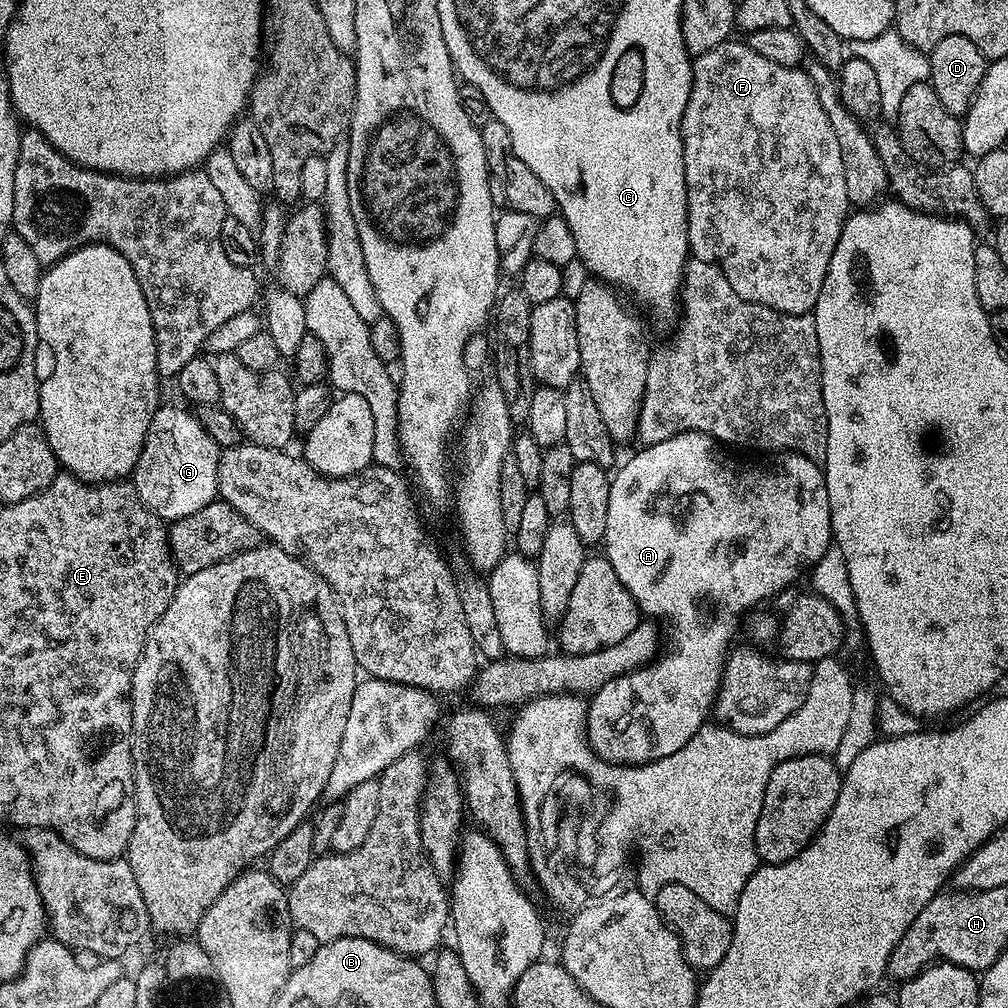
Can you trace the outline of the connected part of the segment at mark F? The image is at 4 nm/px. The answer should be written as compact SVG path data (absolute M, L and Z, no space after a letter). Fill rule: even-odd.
M736 38L725 40L724 43L706 50L701 56L692 60L692 89L690 98L686 102L686 110L680 117L680 137L684 143L684 177L688 195L688 247L691 255L697 260L717 264L722 274L726 274L726 282L734 286L734 294L738 294L743 300L791 316L809 315L818 302L818 294L822 290L830 258L834 254L834 246L842 234L844 221L850 215L850 205L846 194L842 150L838 150L838 138L834 138L834 126L830 126L830 118L826 118L826 110L822 110L818 90L808 77L807 71L799 67L778 66L778 62L762 58L762 54L749 48L747 43L740 41L739 44Z

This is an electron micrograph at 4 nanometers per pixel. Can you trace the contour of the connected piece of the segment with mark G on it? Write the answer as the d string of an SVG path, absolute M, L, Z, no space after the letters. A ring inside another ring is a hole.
M167 402L157 407L134 473L140 501L165 522L202 510L202 506L217 499L220 487L222 449L200 424L199 418L184 408L175 408Z

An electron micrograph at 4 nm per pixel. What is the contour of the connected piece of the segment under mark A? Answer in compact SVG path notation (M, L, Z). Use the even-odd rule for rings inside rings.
M679 432L677 436L671 436L666 438L662 442L657 444L649 444L639 449L641 452L636 452L620 469L615 469L614 475L611 477L612 485L610 486L610 510L606 513L606 534L602 541L603 551L606 553L610 566L614 566L614 574L618 574L620 581L626 586L628 590L632 592L632 596L636 599L637 604L640 606L641 613L650 615L652 618L660 618L656 616L669 616L672 619L672 624L676 627L676 645L673 646L672 652L666 656L661 655L659 658L652 661L651 664L645 664L644 667L634 670L633 672L627 672L624 676L614 678L610 682L606 682L606 686L602 686L596 692L591 693L590 699L586 704L586 735L588 738L588 744L592 747L592 751L600 757L601 760L608 760L611 763L616 764L649 764L652 760L661 760L666 758L670 754L674 754L674 750L682 750L682 746L686 746L686 742L690 742L690 738L694 738L694 734L698 729L704 727L706 721L709 719L712 705L715 703L716 691L720 688L720 679L724 673L724 662L729 655L730 647L728 643L732 640L732 631L738 628L738 618L736 622L736 615L743 613L745 610L753 609L756 605L764 600L767 596L772 596L775 592L780 592L800 571L803 570L804 564L811 566L815 564L816 560L822 556L826 549L830 546L830 541L833 539L832 535L832 519L830 518L830 498L828 497L828 491L826 490L826 478L824 477L823 467L817 461L806 458L800 452L794 452L791 450L780 450L775 454L768 454L765 460L732 460L732 456L722 447L721 441L717 440L714 436L708 436L705 432Z

